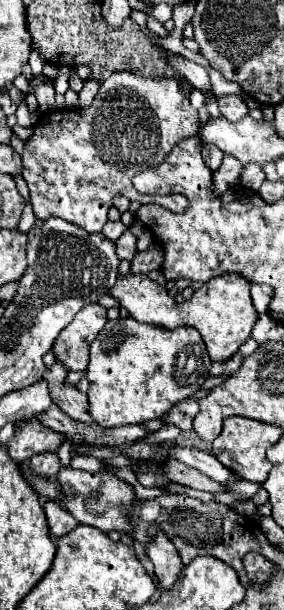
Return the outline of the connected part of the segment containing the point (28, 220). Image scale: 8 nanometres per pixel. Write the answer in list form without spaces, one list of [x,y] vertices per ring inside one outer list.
[[[28,202],[26,208],[24,208],[24,212],[22,212],[22,220],[20,220],[20,224],[18,224],[18,230],[20,230],[20,232],[28,232],[28,230],[34,226],[34,222],[36,222],[36,216],[32,216],[32,206],[30,206],[30,202]]]

